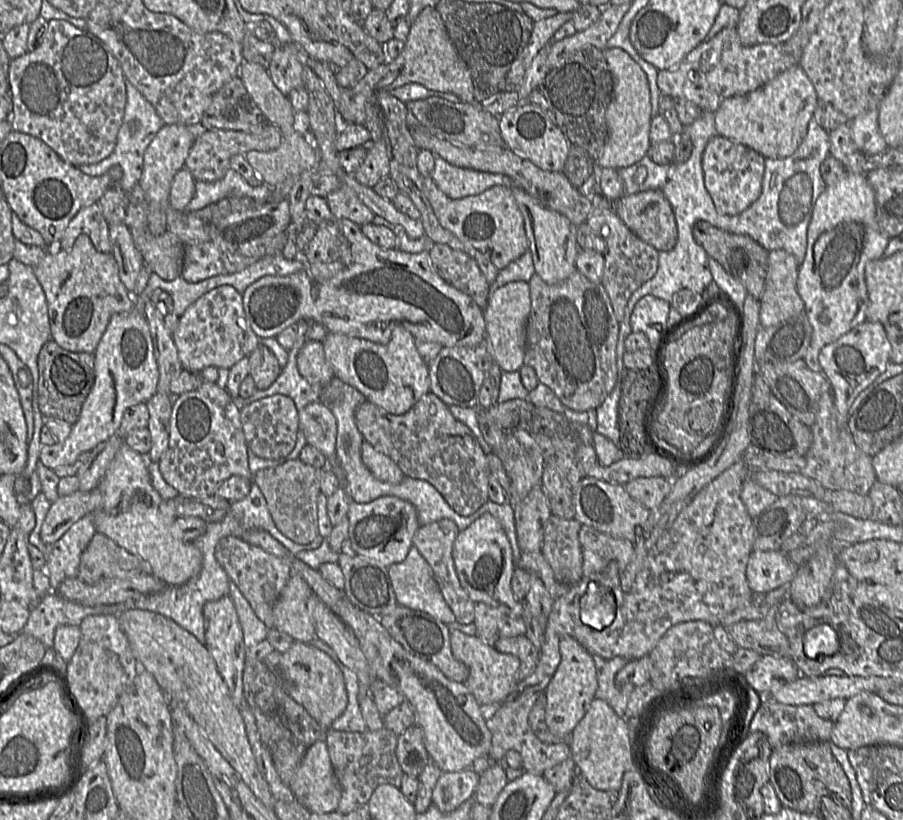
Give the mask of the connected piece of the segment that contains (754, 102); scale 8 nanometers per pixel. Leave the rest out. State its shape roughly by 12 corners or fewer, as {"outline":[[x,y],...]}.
{"outline":[[793,65],[724,100],[717,135],[765,158],[792,155],[818,102]]}

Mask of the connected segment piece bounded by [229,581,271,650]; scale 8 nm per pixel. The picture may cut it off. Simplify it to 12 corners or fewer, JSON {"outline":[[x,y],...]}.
{"outline":[[233,581],[236,606],[247,650],[267,640],[271,629],[258,618]]}

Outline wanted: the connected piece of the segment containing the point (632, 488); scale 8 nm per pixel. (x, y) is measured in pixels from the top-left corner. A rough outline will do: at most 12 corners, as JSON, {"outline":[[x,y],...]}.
{"outline":[[637,477],[626,492],[648,509],[670,492],[672,479]]}

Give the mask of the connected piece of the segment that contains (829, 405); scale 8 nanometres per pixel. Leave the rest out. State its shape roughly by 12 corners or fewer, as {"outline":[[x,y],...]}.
{"outline":[[821,395],[800,473],[826,489],[868,495],[873,456],[838,426]]}

